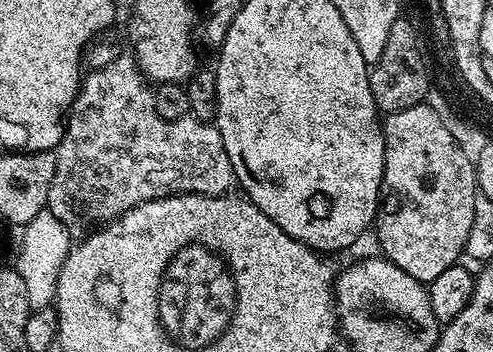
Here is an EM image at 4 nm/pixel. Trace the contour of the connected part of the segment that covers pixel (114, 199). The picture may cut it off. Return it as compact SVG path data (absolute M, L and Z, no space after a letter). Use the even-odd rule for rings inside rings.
M125 52L117 58L112 58L101 70L92 70L83 75L80 83L80 91L76 93L76 98L72 101L72 108L66 115L64 123L64 134L60 138L60 143L56 145L54 151L56 163L54 164L54 180L50 184L48 193L48 205L46 209L57 217L57 220L69 228L80 226L92 226L88 228L99 228L107 223L116 221L117 218L126 213L130 208L134 208L140 202L149 202L155 198L167 198L169 194L201 194L211 198L219 198L227 195L231 186L236 182L236 173L230 164L230 156L226 156L226 148L222 144L220 130L212 122L199 122L194 117L183 118L182 120L162 120L154 108L153 87L150 85L144 73L140 70L140 65L136 63L135 57L131 53Z

